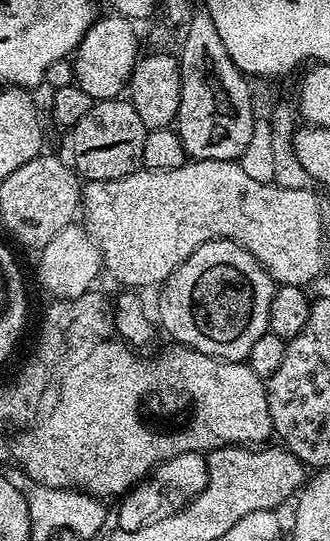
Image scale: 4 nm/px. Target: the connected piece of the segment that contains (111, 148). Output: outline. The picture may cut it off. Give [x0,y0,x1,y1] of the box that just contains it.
[71,99,146,181]

